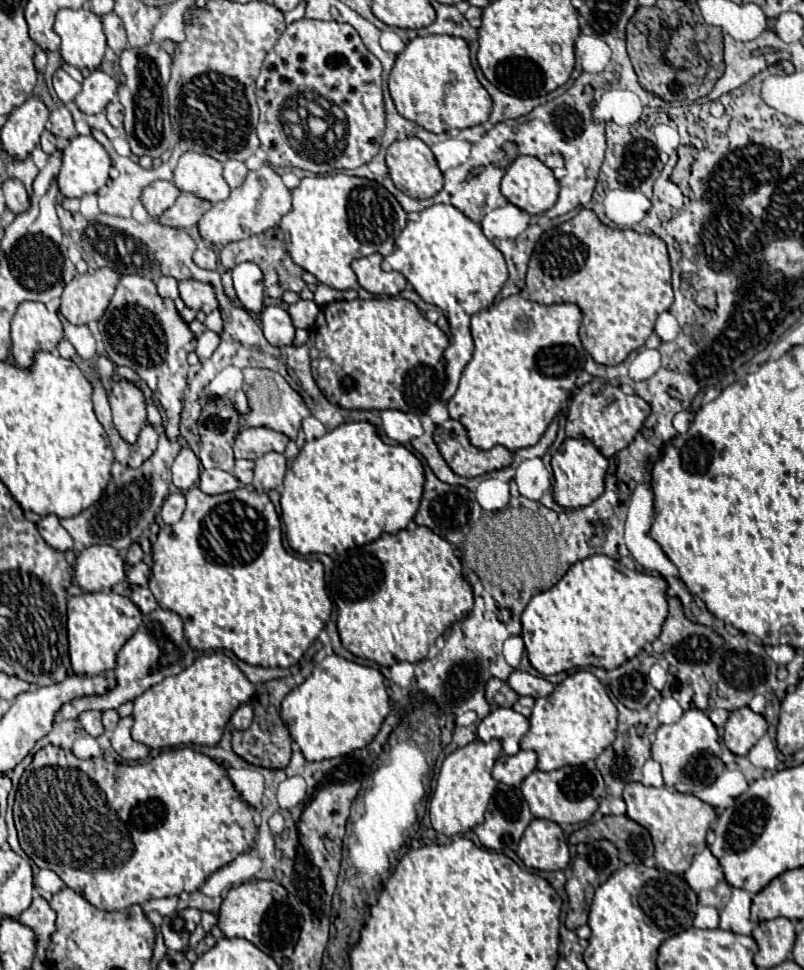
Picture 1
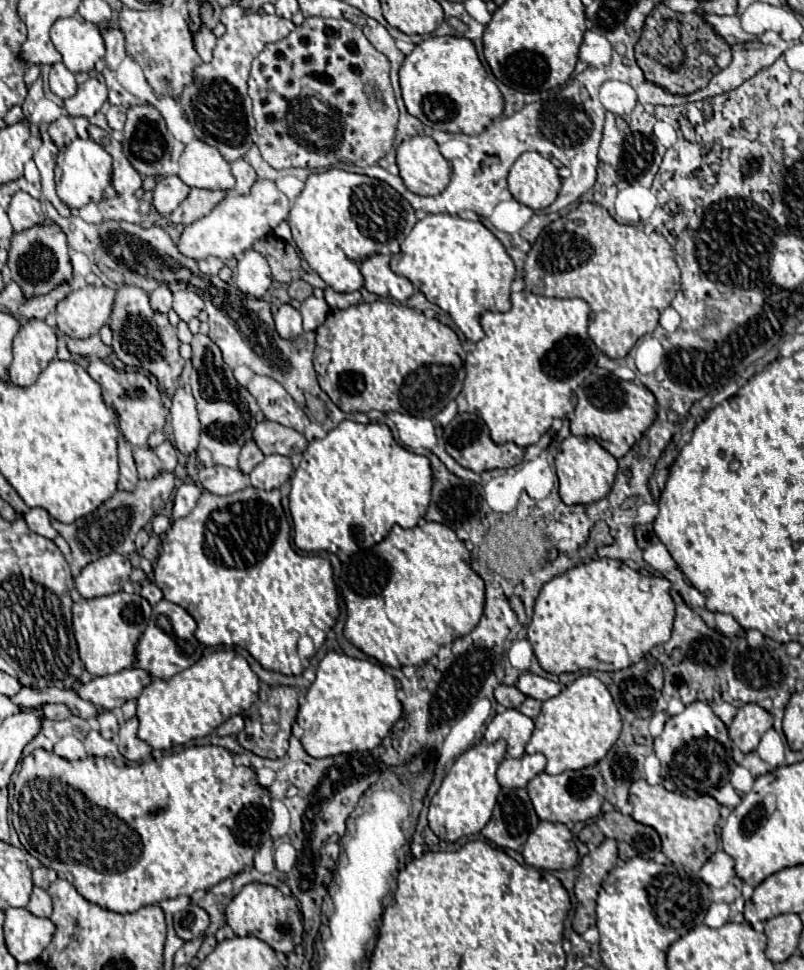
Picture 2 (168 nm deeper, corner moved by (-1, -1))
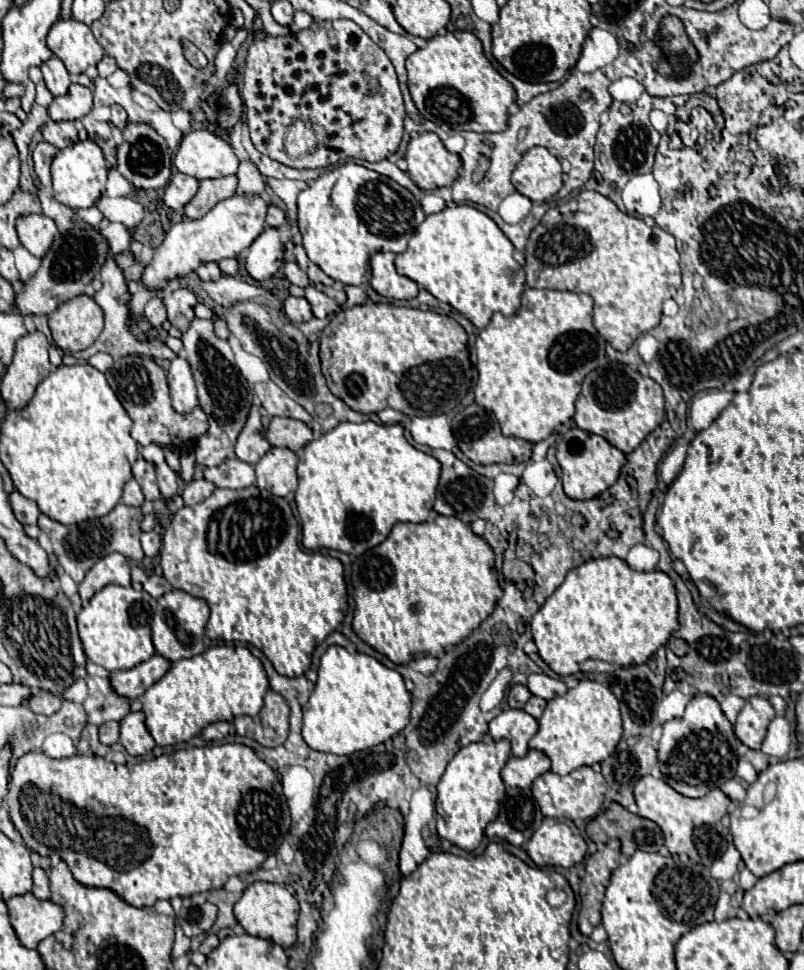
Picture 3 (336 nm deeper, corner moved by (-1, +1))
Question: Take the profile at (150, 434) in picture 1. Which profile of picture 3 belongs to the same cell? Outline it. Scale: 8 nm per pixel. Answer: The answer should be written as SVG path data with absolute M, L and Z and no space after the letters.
M139 457L133 465L133 477L137 479L137 483L141 485L145 499L157 499L161 497L159 487L157 487L157 477L155 477L155 465L145 461L143 457Z

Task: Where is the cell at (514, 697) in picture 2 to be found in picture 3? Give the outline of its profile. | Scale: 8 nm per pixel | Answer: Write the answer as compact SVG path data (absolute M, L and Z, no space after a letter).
M513 685L513 687L509 689L507 703L509 703L509 707L513 707L513 709L523 709L523 705L527 703L529 697L531 697L531 693L529 693L529 689L527 689L525 685Z

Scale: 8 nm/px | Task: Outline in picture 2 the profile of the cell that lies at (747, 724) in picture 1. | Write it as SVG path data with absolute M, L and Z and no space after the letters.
M747 703L737 711L729 727L729 737L743 753L751 753L757 749L759 739L767 729L771 729L771 725L773 725L771 713L767 713L757 703Z

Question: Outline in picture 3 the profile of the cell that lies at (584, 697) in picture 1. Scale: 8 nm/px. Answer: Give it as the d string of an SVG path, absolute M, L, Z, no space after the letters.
M583 679L577 687L547 703L543 717L539 719L539 731L529 741L529 747L543 751L551 759L553 773L567 775L577 767L607 759L621 739L621 731L619 701L611 693L609 685Z

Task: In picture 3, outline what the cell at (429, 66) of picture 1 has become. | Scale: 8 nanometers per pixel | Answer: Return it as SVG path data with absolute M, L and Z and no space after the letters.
M443 31L407 57L407 85L419 113L457 131L503 131L507 109L515 101L515 89L483 55L481 41L471 31Z

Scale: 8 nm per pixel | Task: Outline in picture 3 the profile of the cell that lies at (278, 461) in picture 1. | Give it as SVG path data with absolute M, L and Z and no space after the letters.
M285 447L269 449L255 465L257 487L277 497L285 497L297 489L297 455Z

